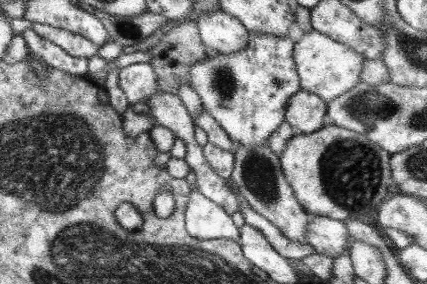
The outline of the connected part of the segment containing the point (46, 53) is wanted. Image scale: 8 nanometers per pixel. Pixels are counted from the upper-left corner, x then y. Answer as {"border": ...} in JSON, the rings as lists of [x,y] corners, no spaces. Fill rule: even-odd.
{"border":[[[31,27],[24,30],[21,35],[25,39],[29,51],[40,56],[49,67],[61,69],[72,75],[86,74],[88,57],[79,58],[66,53],[52,41],[40,37]]]}

